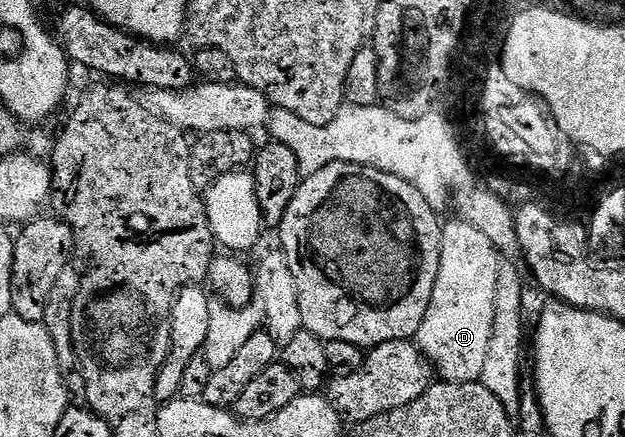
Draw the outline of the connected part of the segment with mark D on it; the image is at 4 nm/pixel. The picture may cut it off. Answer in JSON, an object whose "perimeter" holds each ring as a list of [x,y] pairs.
{"perimeter":[[[452,219],[443,225],[437,284],[433,287],[433,299],[429,303],[429,311],[425,311],[425,319],[421,323],[419,333],[427,341],[435,337],[435,350],[430,350],[429,356],[436,374],[444,382],[479,381],[481,371],[485,371],[489,339],[493,339],[493,311],[497,303],[497,279],[500,268],[501,254],[489,239],[489,235],[458,219]]]}

